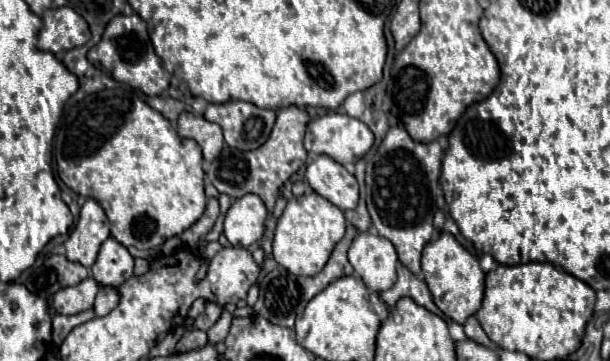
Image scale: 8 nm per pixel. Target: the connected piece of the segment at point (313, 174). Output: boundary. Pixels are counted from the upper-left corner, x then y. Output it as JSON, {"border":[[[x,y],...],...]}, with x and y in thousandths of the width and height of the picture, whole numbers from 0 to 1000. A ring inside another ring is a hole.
{"border":[[[533,427],[520,432],[503,460],[500,493],[520,537],[536,548],[543,565],[556,571],[559,582],[582,576],[589,560],[589,515],[582,488]]]}

